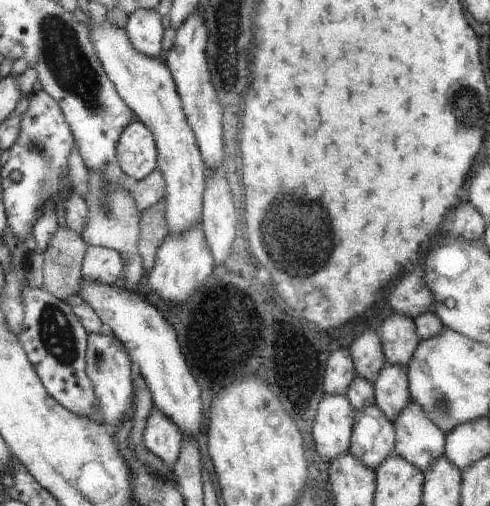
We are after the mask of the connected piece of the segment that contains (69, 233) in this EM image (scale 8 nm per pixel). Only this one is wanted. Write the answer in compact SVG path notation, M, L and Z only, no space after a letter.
M58 226L44 253L44 287L63 300L76 294L82 277L82 261L88 245L69 226Z

